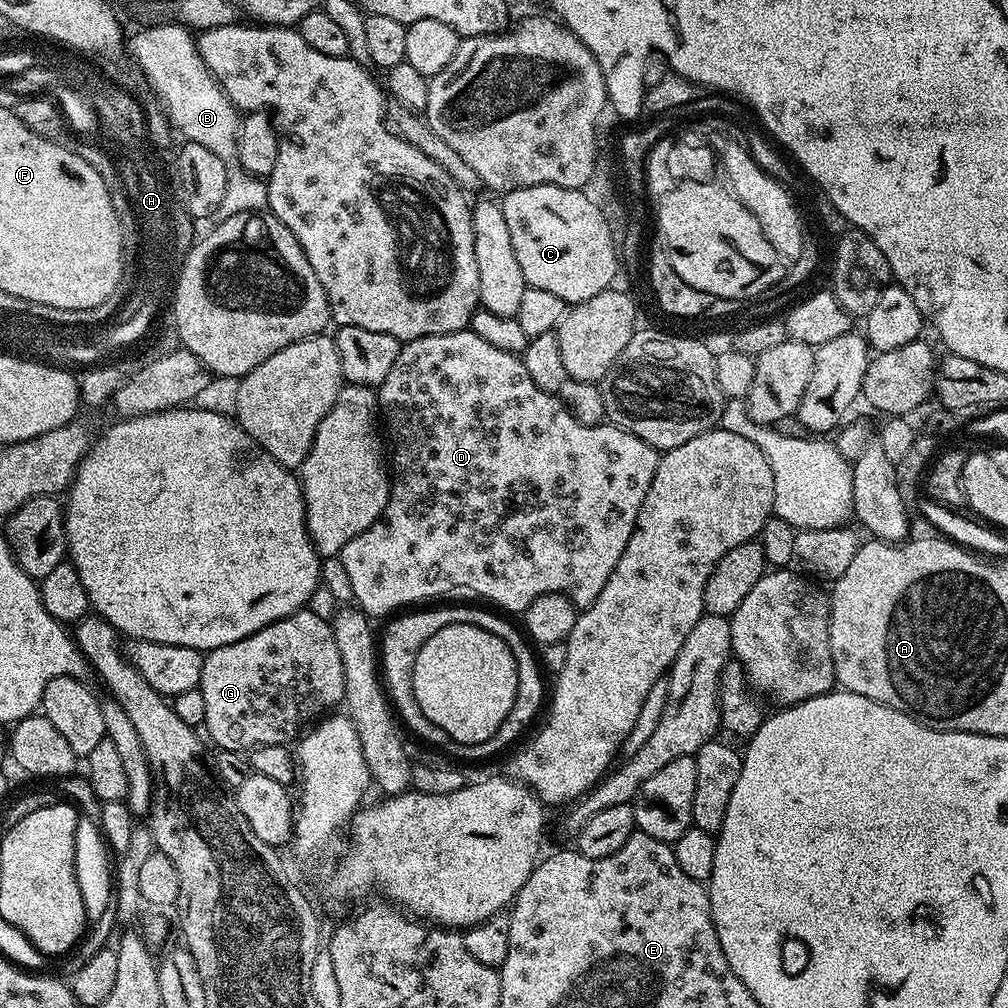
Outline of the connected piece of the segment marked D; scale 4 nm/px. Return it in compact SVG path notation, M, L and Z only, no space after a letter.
M471 330L441 336L423 336L407 341L401 347L390 374L386 374L386 378L378 386L378 395L379 415L382 417L386 440L390 445L388 505L384 513L376 519L374 526L370 526L370 530L358 534L358 538L350 538L350 542L342 546L338 557L338 563L344 567L344 576L352 587L352 596L357 600L353 601L361 612L372 618L384 615L387 617L405 606L419 605L416 604L419 600L435 601L432 600L435 596L444 596L455 588L477 592L482 599L489 600L489 605L505 613L523 613L524 609L530 606L530 602L534 602L534 598L555 592L569 596L577 609L583 610L592 605L594 598L602 594L602 586L606 586L610 574L614 574L614 566L618 566L618 558L622 558L626 542L630 542L638 510L642 510L646 490L650 490L650 482L654 482L654 470L660 461L657 449L642 442L642 438L617 428L615 424L605 422L598 426L582 426L582 422L578 422L574 414L566 410L559 395L538 390L538 386L534 386L530 374L526 374L523 359L517 353L490 346L490 342L478 338L478 334Z

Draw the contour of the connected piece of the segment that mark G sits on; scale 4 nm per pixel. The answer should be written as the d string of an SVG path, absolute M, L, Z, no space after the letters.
M301 610L290 614L286 618L282 618L278 622L274 622L270 626L266 626L262 630L258 630L254 634L250 634L246 638L242 638L238 642L230 642L230 646L218 646L204 657L199 690L202 694L202 698L206 698L206 718L203 723L210 730L212 744L215 745L217 749L225 748L231 752L247 753L253 748L261 748L262 746L270 746L271 744L291 745L309 725L319 721L325 714L331 713L333 709L335 709L332 707L334 707L335 704L339 705L344 699L342 654L338 654L338 642L334 642L332 625L329 621L318 618L318 614L314 614L311 610Z

